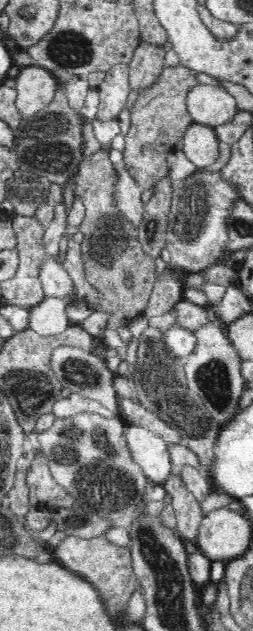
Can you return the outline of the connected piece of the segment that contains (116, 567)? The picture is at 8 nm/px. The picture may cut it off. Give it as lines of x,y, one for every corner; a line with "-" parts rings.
67,536
55,548
55,558
63,568
77,573
93,585
107,612
124,612
131,594
140,589
133,570
130,547
116,546
102,536
89,539

